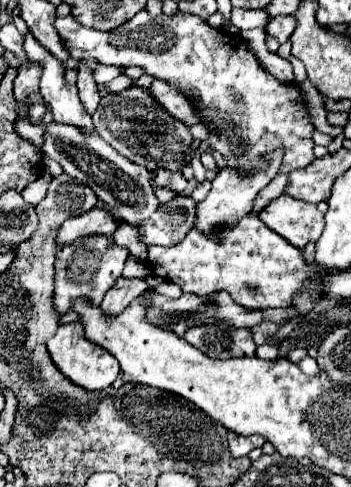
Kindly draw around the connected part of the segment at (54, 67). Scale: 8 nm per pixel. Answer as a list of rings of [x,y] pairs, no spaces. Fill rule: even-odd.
[[[32,33],[24,35],[24,49],[30,61],[40,63],[42,79],[40,79],[40,95],[50,105],[56,123],[68,123],[76,127],[84,127],[84,131],[94,131],[92,117],[84,115],[84,107],[80,107],[78,89],[70,87],[64,79],[62,63],[52,57],[40,43],[36,43]]]

